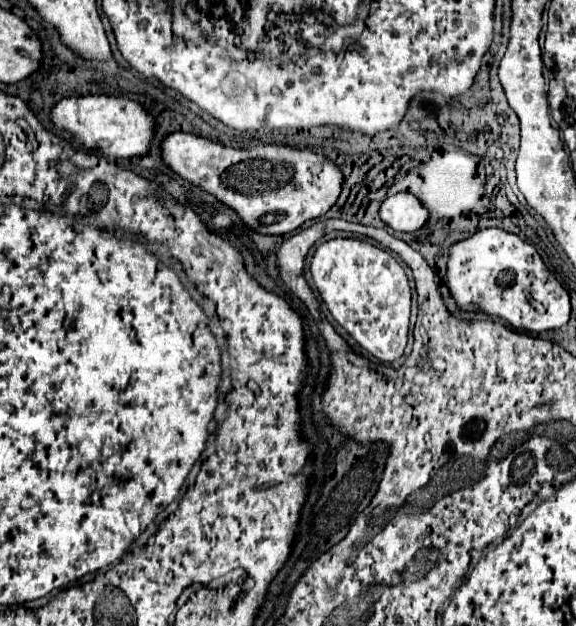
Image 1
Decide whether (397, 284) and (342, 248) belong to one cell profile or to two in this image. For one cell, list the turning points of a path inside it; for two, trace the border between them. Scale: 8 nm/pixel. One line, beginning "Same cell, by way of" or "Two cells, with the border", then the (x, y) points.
Same cell, by way of (359, 287)

